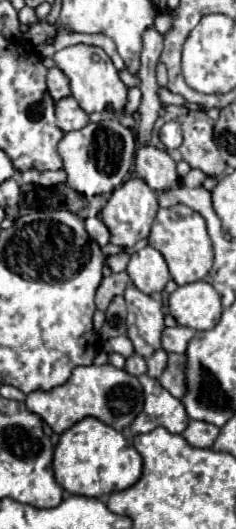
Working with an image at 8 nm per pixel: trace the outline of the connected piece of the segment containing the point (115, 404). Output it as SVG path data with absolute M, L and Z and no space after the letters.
M112 364L78 366L72 370L72 376L68 378L66 384L56 386L50 392L36 390L26 396L26 406L30 408L30 412L38 414L58 434L62 434L66 428L70 428L72 424L86 416L94 416L104 424L114 426L116 430L124 430L142 412L142 404L144 396L138 378L128 374L126 370L114 368Z

